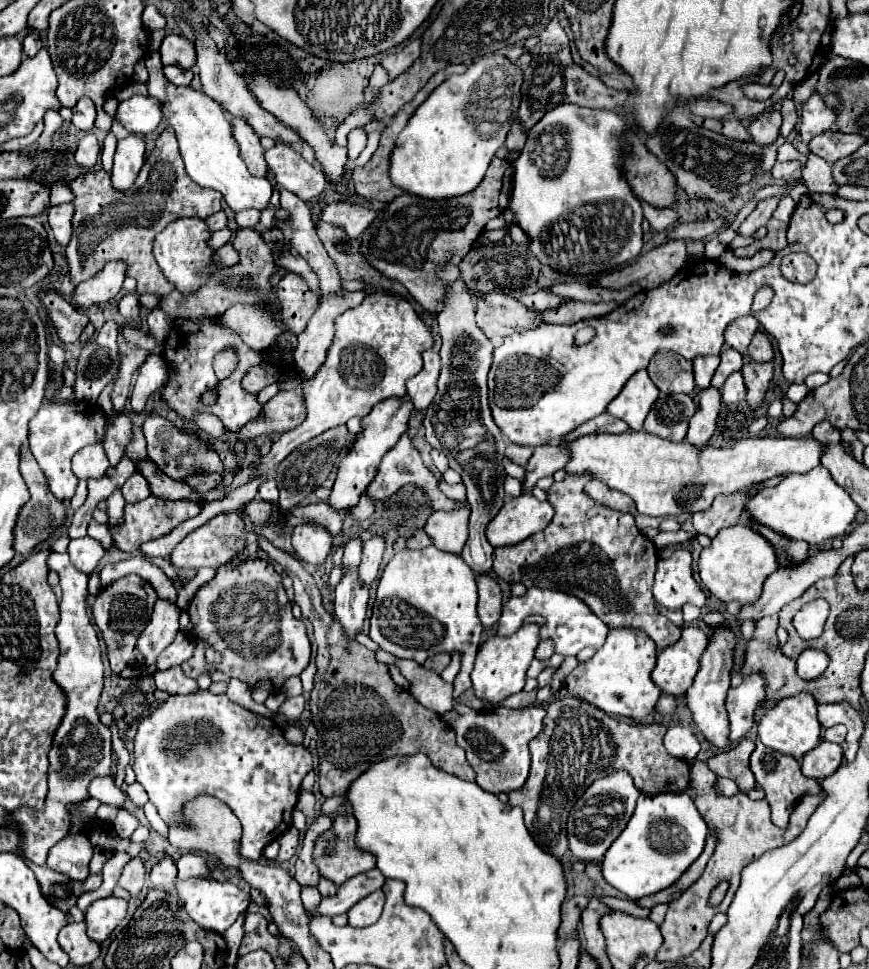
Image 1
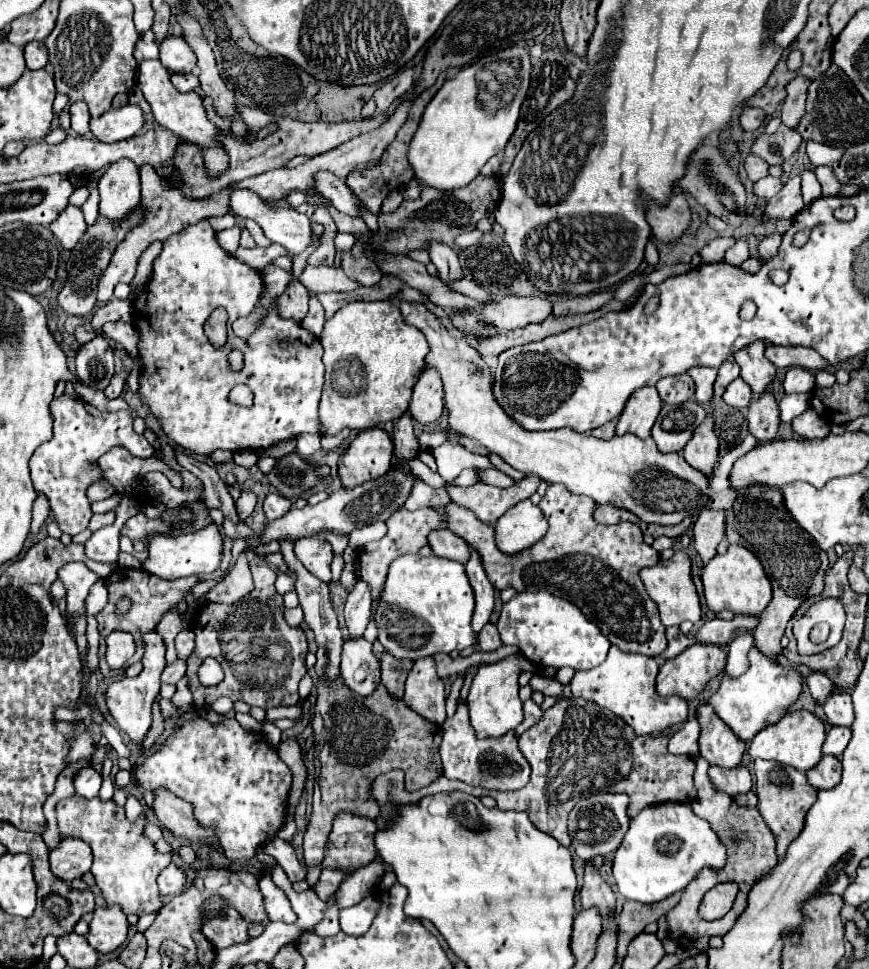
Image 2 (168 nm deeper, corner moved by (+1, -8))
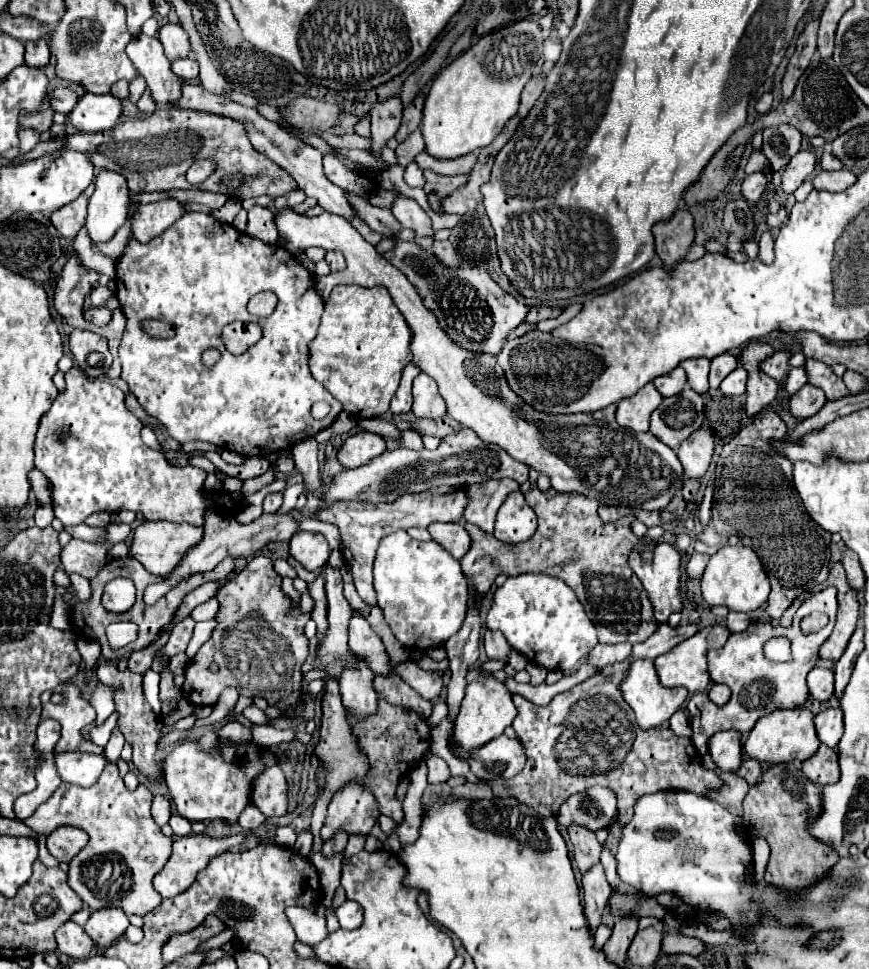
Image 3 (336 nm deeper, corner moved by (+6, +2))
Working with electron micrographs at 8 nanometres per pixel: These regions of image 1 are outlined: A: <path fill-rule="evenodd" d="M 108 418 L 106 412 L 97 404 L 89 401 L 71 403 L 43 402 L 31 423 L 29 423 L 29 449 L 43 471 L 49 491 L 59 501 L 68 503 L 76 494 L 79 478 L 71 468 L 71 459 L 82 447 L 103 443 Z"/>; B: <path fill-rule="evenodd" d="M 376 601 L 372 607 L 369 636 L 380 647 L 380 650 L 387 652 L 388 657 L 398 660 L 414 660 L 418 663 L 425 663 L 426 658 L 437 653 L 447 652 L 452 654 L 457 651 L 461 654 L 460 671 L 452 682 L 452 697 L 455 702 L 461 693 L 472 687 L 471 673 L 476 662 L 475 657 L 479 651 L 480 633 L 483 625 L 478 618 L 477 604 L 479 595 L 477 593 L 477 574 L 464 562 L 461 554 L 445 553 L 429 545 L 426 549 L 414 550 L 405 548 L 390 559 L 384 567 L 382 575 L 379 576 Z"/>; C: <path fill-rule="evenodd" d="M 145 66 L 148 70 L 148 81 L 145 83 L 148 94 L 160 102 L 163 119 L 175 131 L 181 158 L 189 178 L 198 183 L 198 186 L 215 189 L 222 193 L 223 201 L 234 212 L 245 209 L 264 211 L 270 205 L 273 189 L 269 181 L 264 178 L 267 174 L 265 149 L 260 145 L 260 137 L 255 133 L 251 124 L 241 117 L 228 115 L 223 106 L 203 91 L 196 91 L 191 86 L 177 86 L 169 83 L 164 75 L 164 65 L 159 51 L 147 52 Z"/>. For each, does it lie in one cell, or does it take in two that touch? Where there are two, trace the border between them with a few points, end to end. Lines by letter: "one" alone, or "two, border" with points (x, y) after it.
A: one
B: one
C: two, border (229, 115), (228, 122), (239, 156), (252, 174), (263, 177)

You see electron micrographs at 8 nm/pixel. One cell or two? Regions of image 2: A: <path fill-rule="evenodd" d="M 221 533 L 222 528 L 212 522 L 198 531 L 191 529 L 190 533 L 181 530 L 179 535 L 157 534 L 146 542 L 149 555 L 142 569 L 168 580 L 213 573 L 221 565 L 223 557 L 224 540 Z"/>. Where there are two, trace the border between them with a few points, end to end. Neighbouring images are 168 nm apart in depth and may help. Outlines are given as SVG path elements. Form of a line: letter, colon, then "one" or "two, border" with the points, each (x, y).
A: one

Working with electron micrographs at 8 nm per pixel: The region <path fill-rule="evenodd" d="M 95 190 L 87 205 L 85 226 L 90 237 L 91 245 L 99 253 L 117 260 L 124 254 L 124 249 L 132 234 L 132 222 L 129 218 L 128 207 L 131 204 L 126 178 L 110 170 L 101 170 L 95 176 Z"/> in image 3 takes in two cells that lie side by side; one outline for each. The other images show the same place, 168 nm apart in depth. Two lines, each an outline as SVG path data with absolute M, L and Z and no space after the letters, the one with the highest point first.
M101 170L95 176L95 190L87 205L85 226L92 246L104 244L129 218L131 204L126 178L110 170Z
M131 217L127 218L127 221L120 227L116 232L116 235L110 239L110 241L104 244L98 244L94 246L94 249L98 250L99 253L104 253L104 255L111 257L113 260L117 260L124 254L124 249L132 234L132 222Z

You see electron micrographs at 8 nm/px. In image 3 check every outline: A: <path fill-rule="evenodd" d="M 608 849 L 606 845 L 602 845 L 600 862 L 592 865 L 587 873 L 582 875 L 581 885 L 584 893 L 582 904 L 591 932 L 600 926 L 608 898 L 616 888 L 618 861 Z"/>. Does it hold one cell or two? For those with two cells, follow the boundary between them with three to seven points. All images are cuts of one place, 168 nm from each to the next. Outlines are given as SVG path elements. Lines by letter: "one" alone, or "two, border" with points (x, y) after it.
A: two, border (601, 862), (605, 878), (612, 891)

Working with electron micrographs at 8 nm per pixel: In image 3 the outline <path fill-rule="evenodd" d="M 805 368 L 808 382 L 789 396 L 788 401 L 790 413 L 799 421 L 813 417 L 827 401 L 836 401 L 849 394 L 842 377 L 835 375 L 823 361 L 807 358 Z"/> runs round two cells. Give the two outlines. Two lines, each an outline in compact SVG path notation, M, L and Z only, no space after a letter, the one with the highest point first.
M807 358L805 362L808 382L822 389L827 401L836 401L849 394L842 377L835 375L828 364L816 358Z
M806 382L802 389L789 396L788 407L792 416L802 421L807 417L813 417L826 403L827 399L822 389Z

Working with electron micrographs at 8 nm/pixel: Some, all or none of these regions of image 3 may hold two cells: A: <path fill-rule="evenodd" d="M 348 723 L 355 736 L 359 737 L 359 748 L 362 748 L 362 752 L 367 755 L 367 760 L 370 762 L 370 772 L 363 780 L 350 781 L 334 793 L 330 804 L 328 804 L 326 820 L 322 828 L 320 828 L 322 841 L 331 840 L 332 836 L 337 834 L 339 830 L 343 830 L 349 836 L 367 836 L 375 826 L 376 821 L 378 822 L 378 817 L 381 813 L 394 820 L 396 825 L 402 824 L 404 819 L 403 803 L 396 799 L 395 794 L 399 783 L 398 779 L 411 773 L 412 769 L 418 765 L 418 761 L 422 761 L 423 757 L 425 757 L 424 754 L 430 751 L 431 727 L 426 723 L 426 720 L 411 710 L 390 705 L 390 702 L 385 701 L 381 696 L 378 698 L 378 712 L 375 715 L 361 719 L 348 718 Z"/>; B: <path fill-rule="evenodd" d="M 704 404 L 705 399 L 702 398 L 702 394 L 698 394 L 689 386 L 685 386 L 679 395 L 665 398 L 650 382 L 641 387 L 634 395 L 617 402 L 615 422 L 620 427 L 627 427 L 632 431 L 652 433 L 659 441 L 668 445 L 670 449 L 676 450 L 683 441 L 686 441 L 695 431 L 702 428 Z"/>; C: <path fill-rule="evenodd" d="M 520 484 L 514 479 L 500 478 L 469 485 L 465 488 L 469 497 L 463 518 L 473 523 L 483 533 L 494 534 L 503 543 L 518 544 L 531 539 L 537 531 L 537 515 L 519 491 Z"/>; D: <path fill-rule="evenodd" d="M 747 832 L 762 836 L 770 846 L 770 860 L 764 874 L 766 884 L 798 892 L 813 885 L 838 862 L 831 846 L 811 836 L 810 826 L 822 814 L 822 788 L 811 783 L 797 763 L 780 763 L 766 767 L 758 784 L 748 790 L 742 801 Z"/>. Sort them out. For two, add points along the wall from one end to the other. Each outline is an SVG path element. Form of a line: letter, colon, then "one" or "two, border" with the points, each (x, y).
A: two, border (359, 781), (373, 794), (381, 812)
B: two, border (665, 398), (650, 415), (649, 431)
C: two, border (518, 490), (514, 490), (497, 510), (493, 533)
D: one

